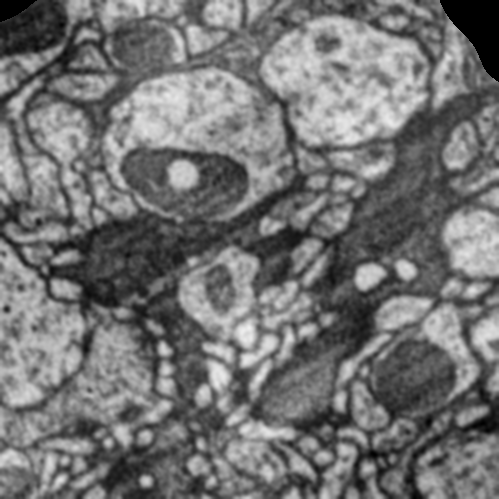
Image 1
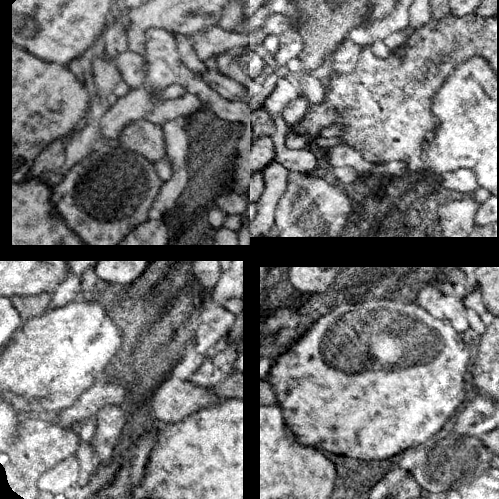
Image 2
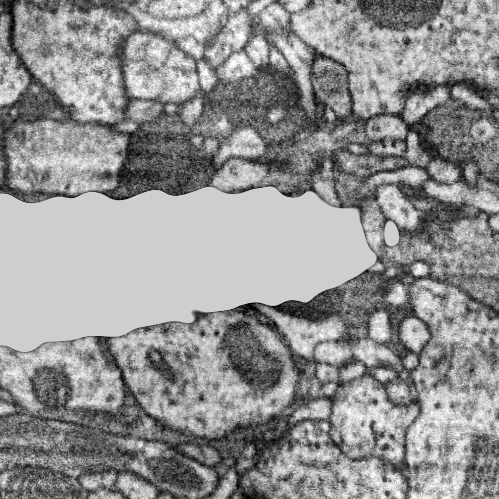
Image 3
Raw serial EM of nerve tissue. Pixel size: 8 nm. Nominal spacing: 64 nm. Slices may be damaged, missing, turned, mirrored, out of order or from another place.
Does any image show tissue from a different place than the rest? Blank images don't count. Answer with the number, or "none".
none

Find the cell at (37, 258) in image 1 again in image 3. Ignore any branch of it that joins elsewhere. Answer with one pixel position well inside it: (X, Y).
(372, 355)

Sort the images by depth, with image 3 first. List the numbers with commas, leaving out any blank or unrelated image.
3, 2, 1

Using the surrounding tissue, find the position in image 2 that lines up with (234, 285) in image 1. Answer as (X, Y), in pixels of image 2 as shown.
(295, 223)

